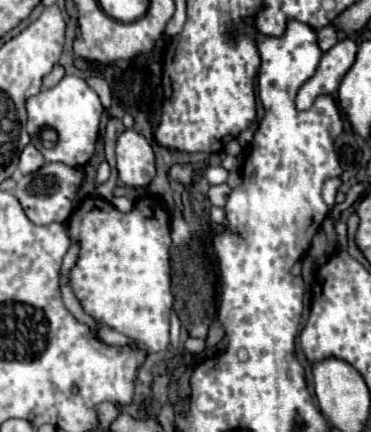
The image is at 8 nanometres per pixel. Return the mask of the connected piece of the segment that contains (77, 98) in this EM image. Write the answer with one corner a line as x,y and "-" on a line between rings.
64,76
54,88
42,90
28,98
28,134
32,144
42,152
46,162
62,162
66,166
84,166
96,148
100,116
104,112
98,94
78,76

